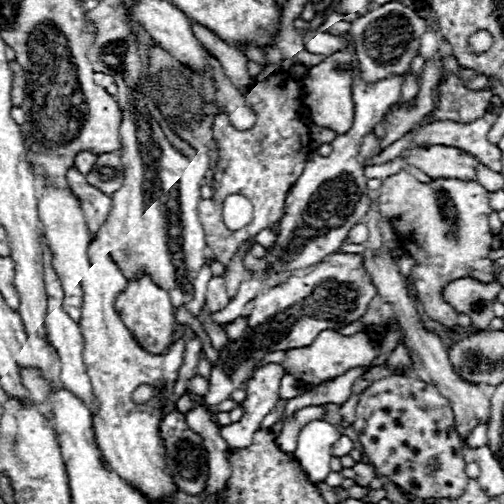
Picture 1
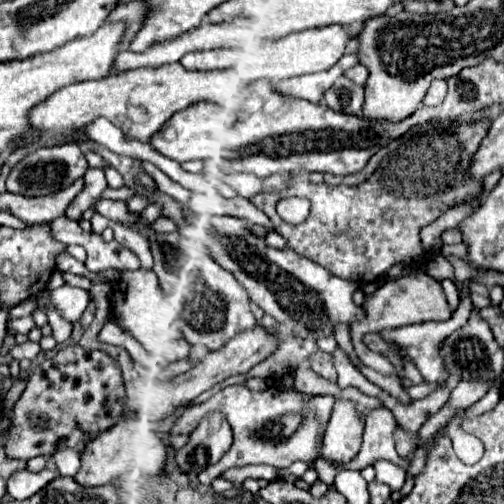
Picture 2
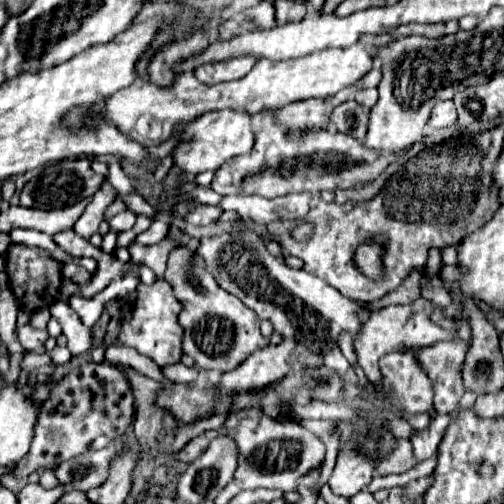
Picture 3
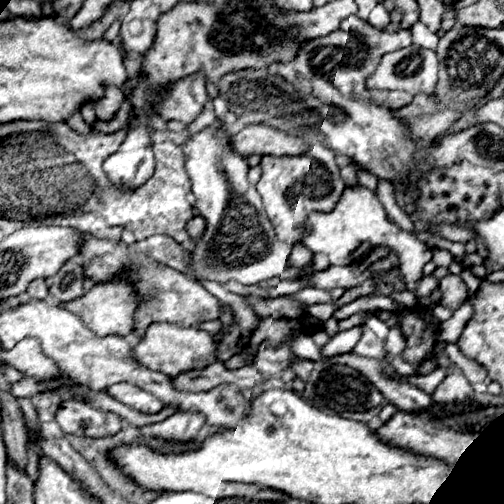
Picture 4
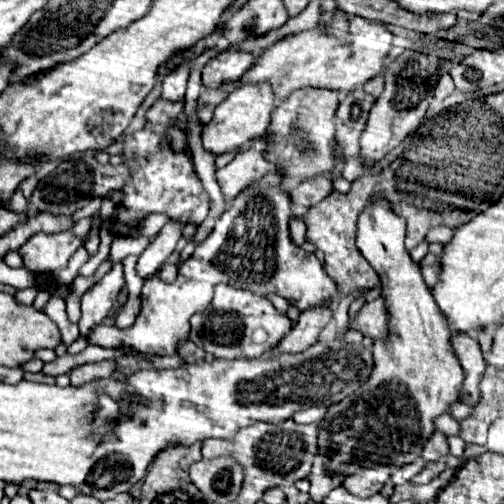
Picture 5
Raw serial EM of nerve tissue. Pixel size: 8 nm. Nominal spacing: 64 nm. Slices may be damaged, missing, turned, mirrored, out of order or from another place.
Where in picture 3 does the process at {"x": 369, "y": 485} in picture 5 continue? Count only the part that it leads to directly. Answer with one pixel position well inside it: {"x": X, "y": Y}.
{"x": 352, "y": 473}

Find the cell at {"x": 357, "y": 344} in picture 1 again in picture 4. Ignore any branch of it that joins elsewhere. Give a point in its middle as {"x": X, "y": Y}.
{"x": 358, "y": 222}

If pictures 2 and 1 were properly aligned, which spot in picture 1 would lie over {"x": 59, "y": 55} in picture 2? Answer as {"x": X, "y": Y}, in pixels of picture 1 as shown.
{"x": 65, "y": 440}

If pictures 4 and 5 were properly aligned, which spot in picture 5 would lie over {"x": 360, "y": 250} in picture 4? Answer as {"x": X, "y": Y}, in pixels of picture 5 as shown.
{"x": 143, "y": 304}

